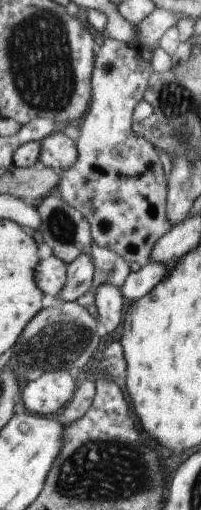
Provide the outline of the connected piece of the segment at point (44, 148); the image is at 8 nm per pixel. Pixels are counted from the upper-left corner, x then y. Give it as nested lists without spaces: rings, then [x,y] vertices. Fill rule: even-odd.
[[[53,130],[39,143],[38,160],[46,168],[51,168],[60,174],[65,168],[73,165],[76,158],[75,144],[61,130]]]

